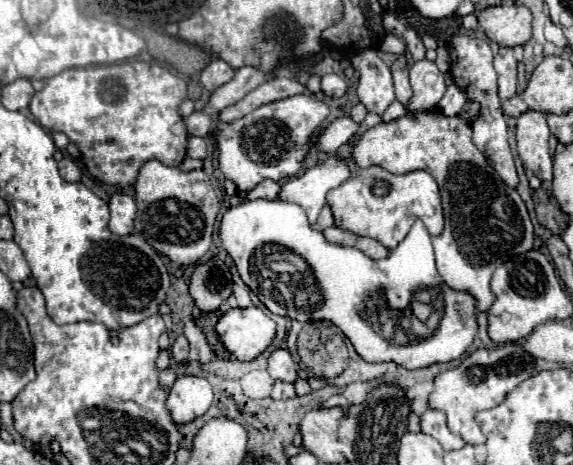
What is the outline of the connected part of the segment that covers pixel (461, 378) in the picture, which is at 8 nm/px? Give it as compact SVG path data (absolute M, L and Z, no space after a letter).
M506 343L496 345L492 349L476 349L472 355L468 355L458 367L442 371L434 379L434 391L428 397L430 409L440 409L448 417L448 427L452 433L460 435L470 445L484 443L484 435L474 421L474 415L482 409L496 407L504 401L504 397L520 385L524 379L534 375L534 361L532 357L518 345L518 343Z

